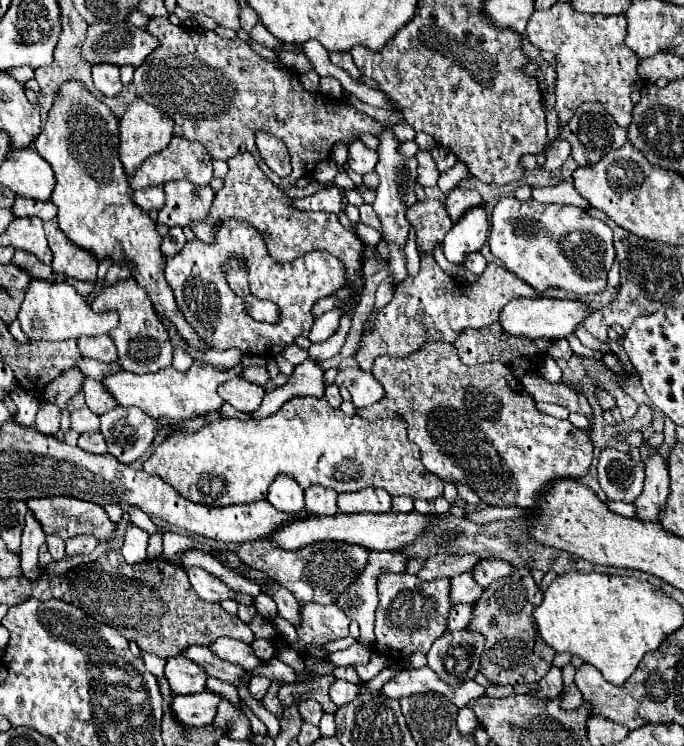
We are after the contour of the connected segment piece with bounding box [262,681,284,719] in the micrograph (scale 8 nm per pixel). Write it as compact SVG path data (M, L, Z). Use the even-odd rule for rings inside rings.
M272 681L268 693L266 693L264 699L262 699L262 705L264 705L266 709L270 709L270 713L274 713L278 719L282 717L282 705L280 705L280 701L278 701L278 689L280 689L282 685L284 685L282 681Z

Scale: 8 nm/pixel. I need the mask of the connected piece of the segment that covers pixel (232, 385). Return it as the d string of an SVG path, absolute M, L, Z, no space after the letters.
M244 377L230 379L230 381L226 381L218 387L218 395L226 403L230 403L234 409L244 411L244 413L250 413L250 411L258 409L262 399L264 399L264 393L266 393L264 387L260 387L256 383L250 383Z

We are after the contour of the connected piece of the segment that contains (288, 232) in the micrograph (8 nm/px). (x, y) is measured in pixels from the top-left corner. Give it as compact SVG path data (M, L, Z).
M248 153L234 155L232 159L228 159L228 165L230 171L224 177L224 187L216 193L212 201L208 219L188 223L196 239L212 243L212 239L216 239L216 231L224 221L240 219L248 221L262 235L268 255L272 255L272 259L276 259L278 263L288 263L290 259L298 259L298 255L306 255L312 251L328 251L344 263L348 285L354 285L354 281L360 279L360 269L364 263L364 243L354 231L344 229L334 213L296 209L292 205L294 199L286 195L280 187L272 185L272 181L262 173L254 157Z

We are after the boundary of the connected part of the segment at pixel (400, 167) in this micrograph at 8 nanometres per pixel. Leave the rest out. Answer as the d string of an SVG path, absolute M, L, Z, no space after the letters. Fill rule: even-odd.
M384 129L384 133L378 137L380 139L380 147L378 147L378 165L376 165L376 173L380 175L380 185L376 189L376 199L374 199L374 211L378 213L382 227L384 227L384 235L390 247L390 256L387 260L391 275L395 283L402 283L407 277L405 266L405 257L400 253L400 247L405 245L408 239L410 223L406 221L404 213L408 206L417 201L416 193L414 193L414 185L416 185L416 159L404 159L396 153L398 147L398 139Z

